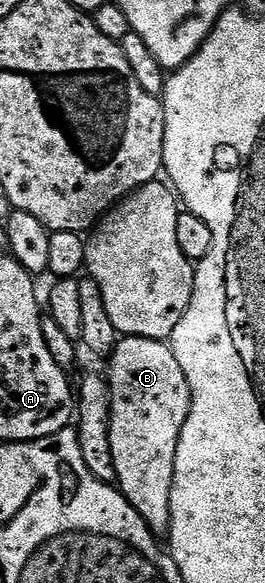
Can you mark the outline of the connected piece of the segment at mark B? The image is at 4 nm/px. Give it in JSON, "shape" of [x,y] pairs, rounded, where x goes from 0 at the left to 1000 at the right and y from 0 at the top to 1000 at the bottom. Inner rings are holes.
{"shape":[[[464,578],[415,607],[419,635],[404,640],[411,667],[411,734],[419,772],[434,796],[442,837],[532,890],[589,918],[626,916],[645,906],[645,844],[653,808],[668,787],[668,760],[713,707],[713,669],[675,635],[642,590],[543,578]]]}

